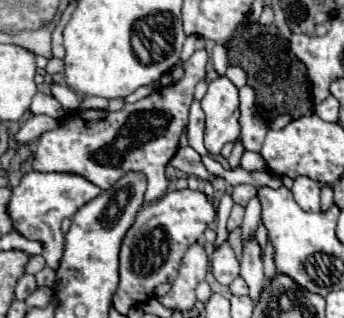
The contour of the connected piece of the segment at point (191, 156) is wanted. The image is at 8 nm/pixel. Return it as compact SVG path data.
M188 144L180 146L178 152L174 154L174 158L170 160L170 164L180 170L180 172L186 172L186 174L196 174L198 178L202 180L214 180L214 176L204 168L202 164L202 158L196 150L192 150Z

